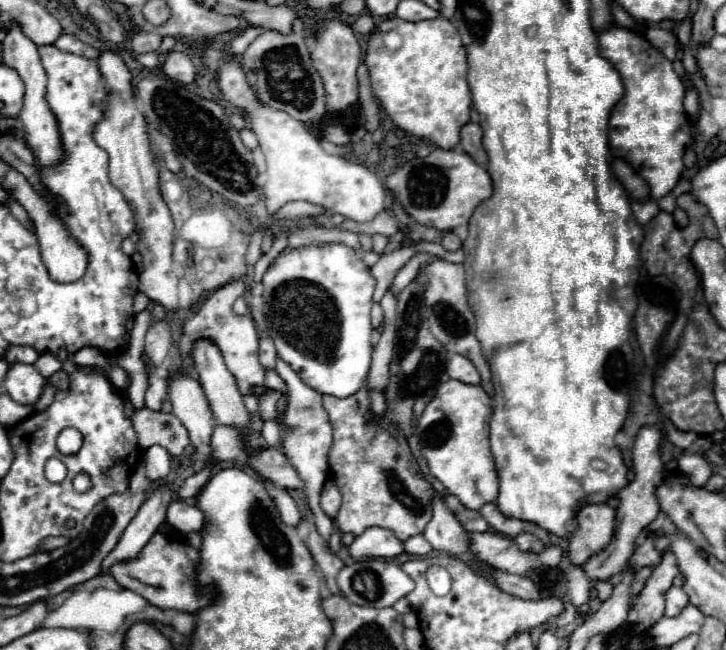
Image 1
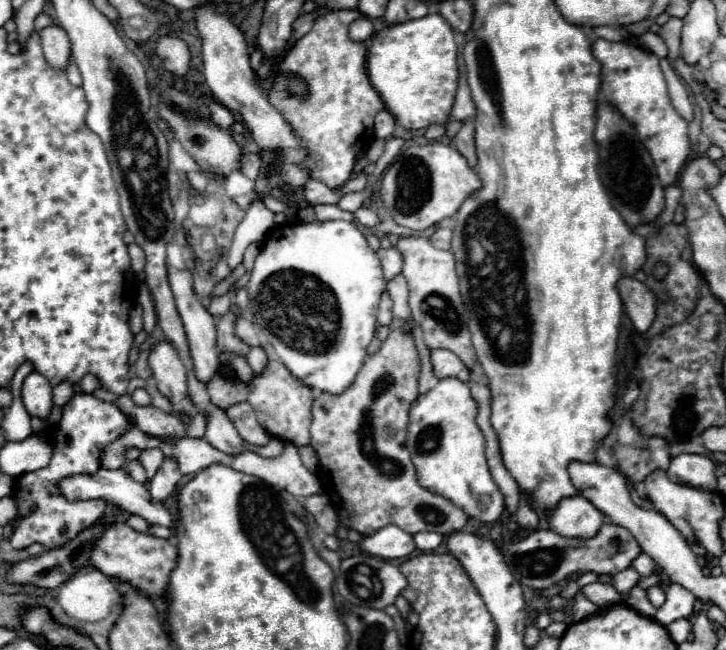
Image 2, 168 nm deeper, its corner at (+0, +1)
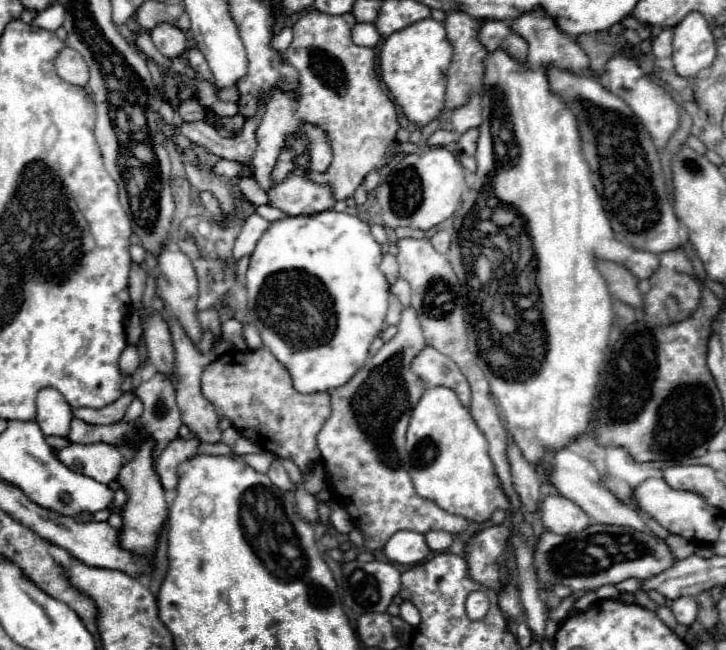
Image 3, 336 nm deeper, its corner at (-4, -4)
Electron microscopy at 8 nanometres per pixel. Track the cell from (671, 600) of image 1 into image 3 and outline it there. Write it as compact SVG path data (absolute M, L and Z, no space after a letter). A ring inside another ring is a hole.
M686 596L686 598L676 598L676 600L672 602L672 612L674 612L678 624L690 626L690 624L696 620L696 616L698 616L698 604L696 604L696 600L690 598L690 596Z

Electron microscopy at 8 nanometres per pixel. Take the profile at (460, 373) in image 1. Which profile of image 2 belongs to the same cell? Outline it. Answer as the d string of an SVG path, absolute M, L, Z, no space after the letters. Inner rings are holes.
M432 349L430 361L432 361L434 375L438 379L446 379L446 377L456 377L460 381L470 379L470 371L466 369L466 365L448 349Z

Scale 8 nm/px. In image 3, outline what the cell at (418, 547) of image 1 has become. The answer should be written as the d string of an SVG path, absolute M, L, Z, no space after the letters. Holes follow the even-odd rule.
M428 532L426 544L432 552L446 552L452 544L452 534L448 534L448 532Z

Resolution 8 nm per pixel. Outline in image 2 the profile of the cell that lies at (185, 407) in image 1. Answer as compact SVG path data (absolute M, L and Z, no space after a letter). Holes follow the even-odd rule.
M158 341L154 343L148 365L152 369L152 375L156 379L156 385L162 395L166 395L174 411L178 413L194 413L194 405L188 397L188 387L186 387L186 369L176 353L176 349L168 341Z

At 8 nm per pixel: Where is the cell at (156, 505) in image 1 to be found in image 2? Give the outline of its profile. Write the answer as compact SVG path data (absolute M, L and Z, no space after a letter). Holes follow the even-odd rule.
M164 457L160 469L156 471L154 479L150 481L150 495L154 501L162 501L174 493L176 483L182 479L178 463L174 457Z

